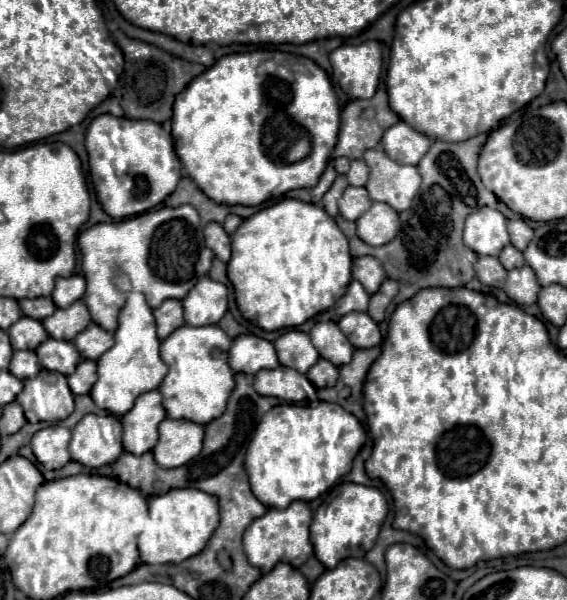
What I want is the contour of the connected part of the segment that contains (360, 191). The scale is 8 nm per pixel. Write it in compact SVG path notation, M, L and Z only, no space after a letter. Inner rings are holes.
M347 186L345 194L339 200L339 214L345 220L357 220L365 210L369 210L369 206L371 206L371 200L365 188Z

